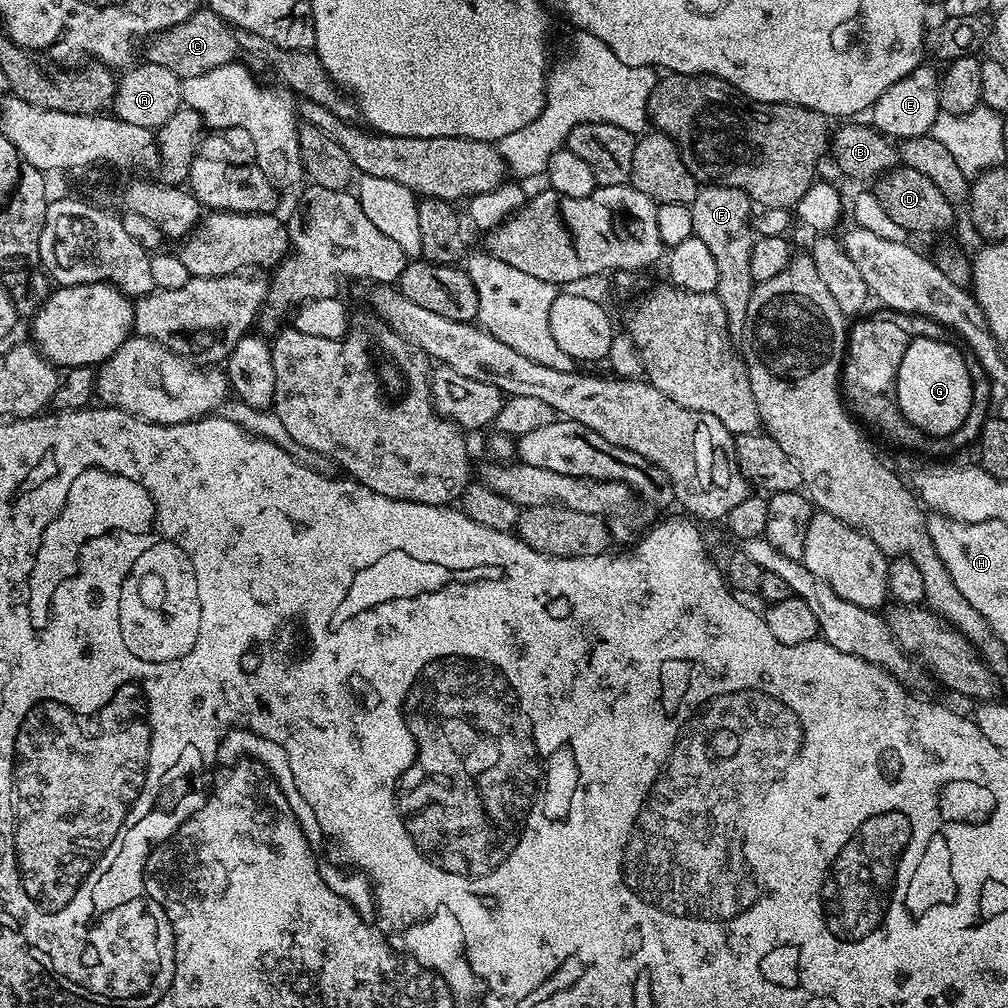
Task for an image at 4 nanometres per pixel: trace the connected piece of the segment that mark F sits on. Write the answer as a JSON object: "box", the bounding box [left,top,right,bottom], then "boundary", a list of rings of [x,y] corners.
{"box":[690,184,754,338],"boundary":[[[704,184],[697,191],[690,207],[693,216],[692,235],[702,238],[702,242],[710,246],[710,254],[714,254],[714,263],[718,265],[715,293],[722,302],[722,310],[726,310],[728,332],[733,338],[743,337],[746,310],[750,310],[750,294],[754,287],[750,274],[750,250],[754,239],[753,201],[734,186]]]}

